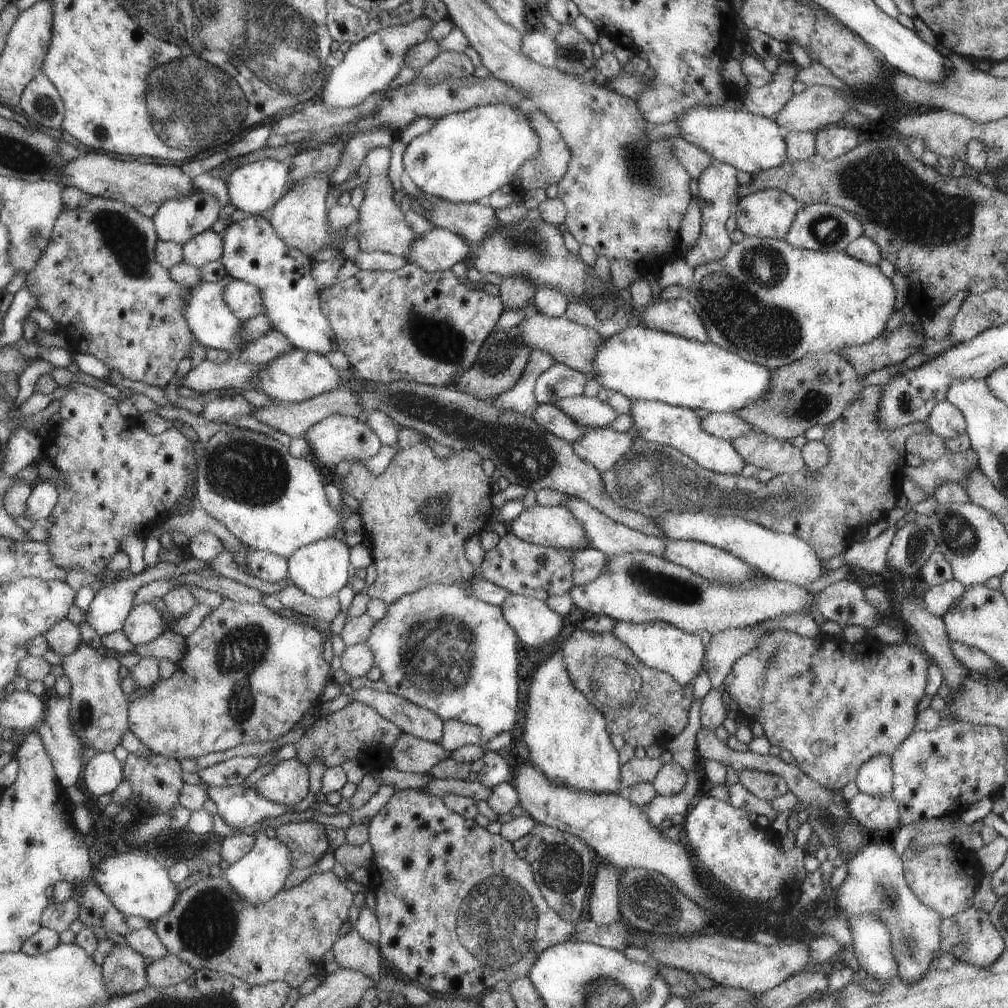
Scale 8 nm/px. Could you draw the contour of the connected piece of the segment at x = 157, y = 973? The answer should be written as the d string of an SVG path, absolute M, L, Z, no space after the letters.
M172 953L155 960L147 968L147 984L153 987L176 986L196 972L186 961Z

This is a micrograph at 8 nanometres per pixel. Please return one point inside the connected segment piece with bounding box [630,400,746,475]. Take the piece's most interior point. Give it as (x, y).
(674, 426)

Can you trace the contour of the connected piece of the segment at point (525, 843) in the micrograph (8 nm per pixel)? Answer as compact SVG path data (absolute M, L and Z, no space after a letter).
M537 824L528 835L515 840L513 845L518 856L532 865L534 876L542 887L541 892L548 904L566 921L579 920L594 868L592 865L594 851L586 841L546 824Z

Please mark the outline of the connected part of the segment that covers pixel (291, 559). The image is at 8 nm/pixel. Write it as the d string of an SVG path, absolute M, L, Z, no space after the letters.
M328 536L306 544L287 558L287 577L294 584L316 598L337 595L350 580L350 548L336 536Z

